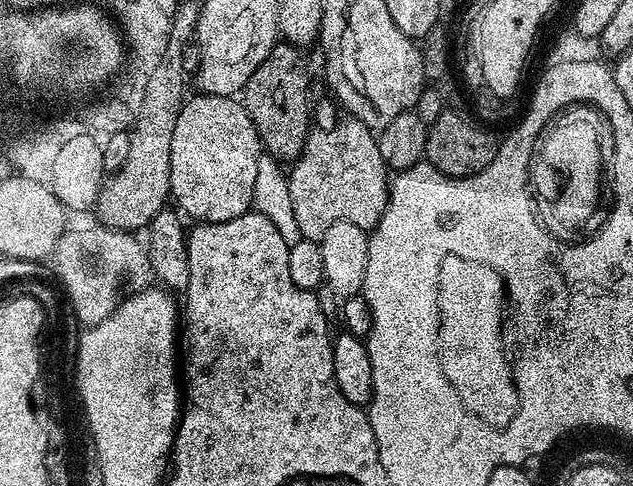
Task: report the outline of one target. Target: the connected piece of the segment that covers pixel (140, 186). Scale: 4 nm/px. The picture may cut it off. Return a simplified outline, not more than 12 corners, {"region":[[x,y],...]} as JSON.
{"region":[[181,56],[145,75],[124,165],[94,207],[136,232],[170,193],[172,130],[184,103]]}

